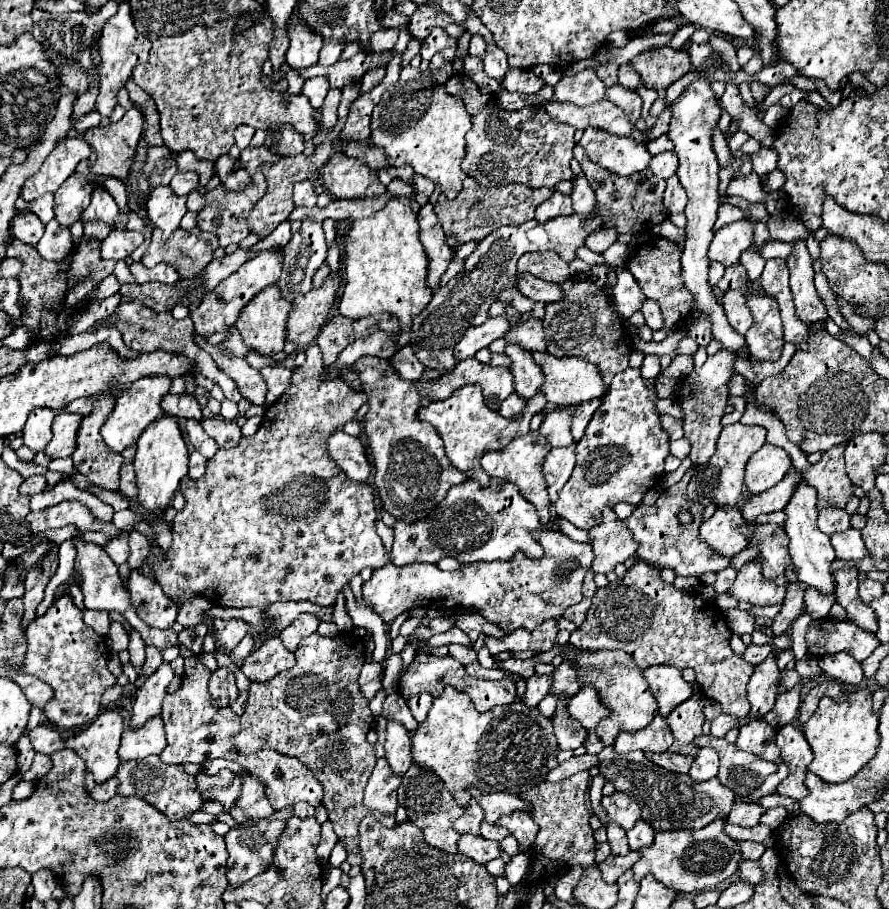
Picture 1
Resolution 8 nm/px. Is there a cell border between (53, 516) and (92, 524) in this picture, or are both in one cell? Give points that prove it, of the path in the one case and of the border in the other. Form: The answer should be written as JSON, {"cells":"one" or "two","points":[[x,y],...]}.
{"cells":"one","points":[[53,521],[61,519]]}

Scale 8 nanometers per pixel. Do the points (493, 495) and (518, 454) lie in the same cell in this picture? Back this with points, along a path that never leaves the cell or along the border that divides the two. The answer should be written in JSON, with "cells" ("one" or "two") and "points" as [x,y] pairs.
{"cells":"two","points":[[492,478],[502,482],[514,483],[519,488],[520,494],[537,508],[542,524],[550,523],[554,519]]}

